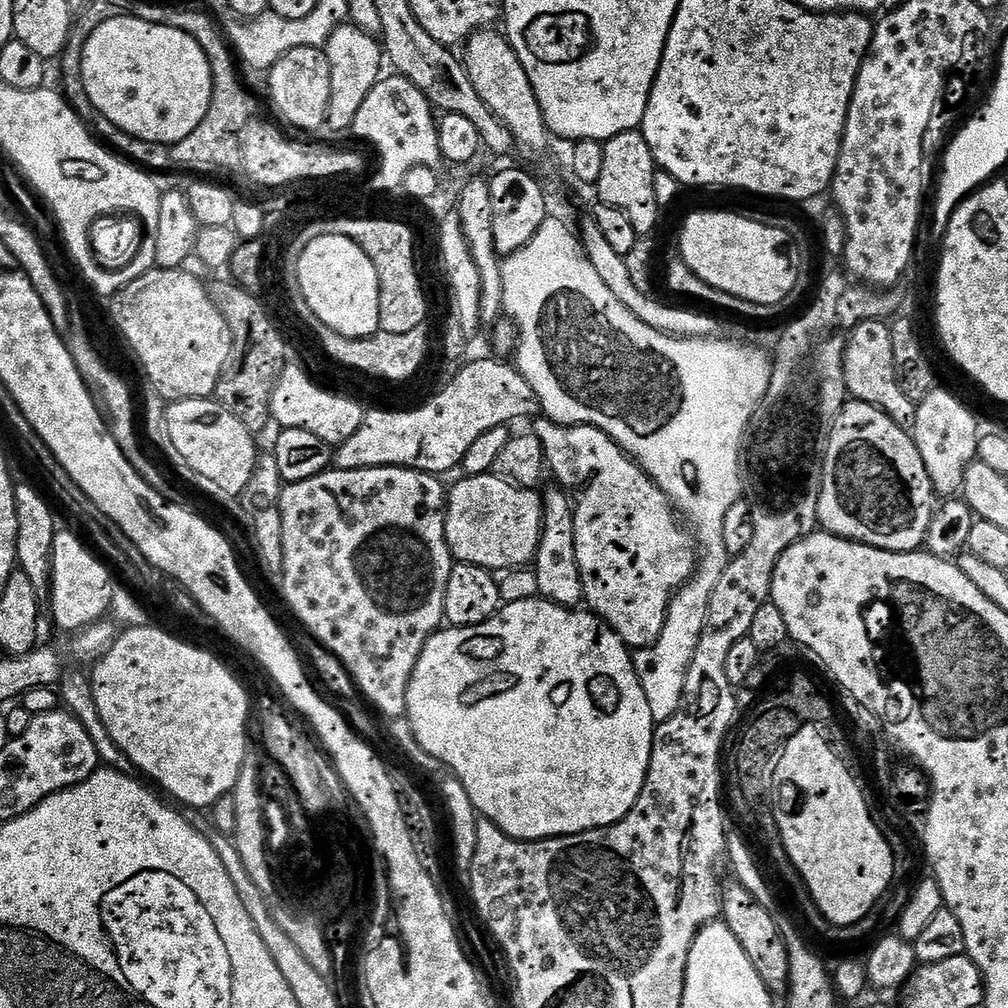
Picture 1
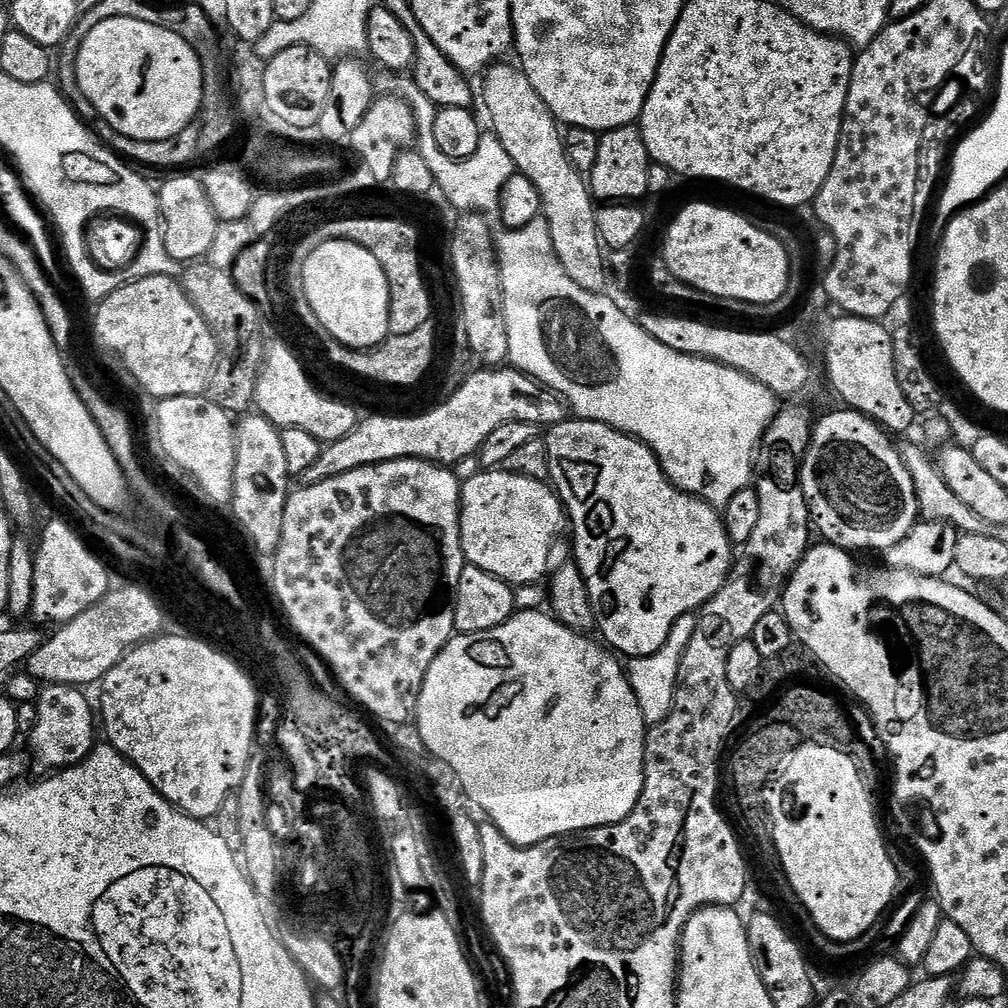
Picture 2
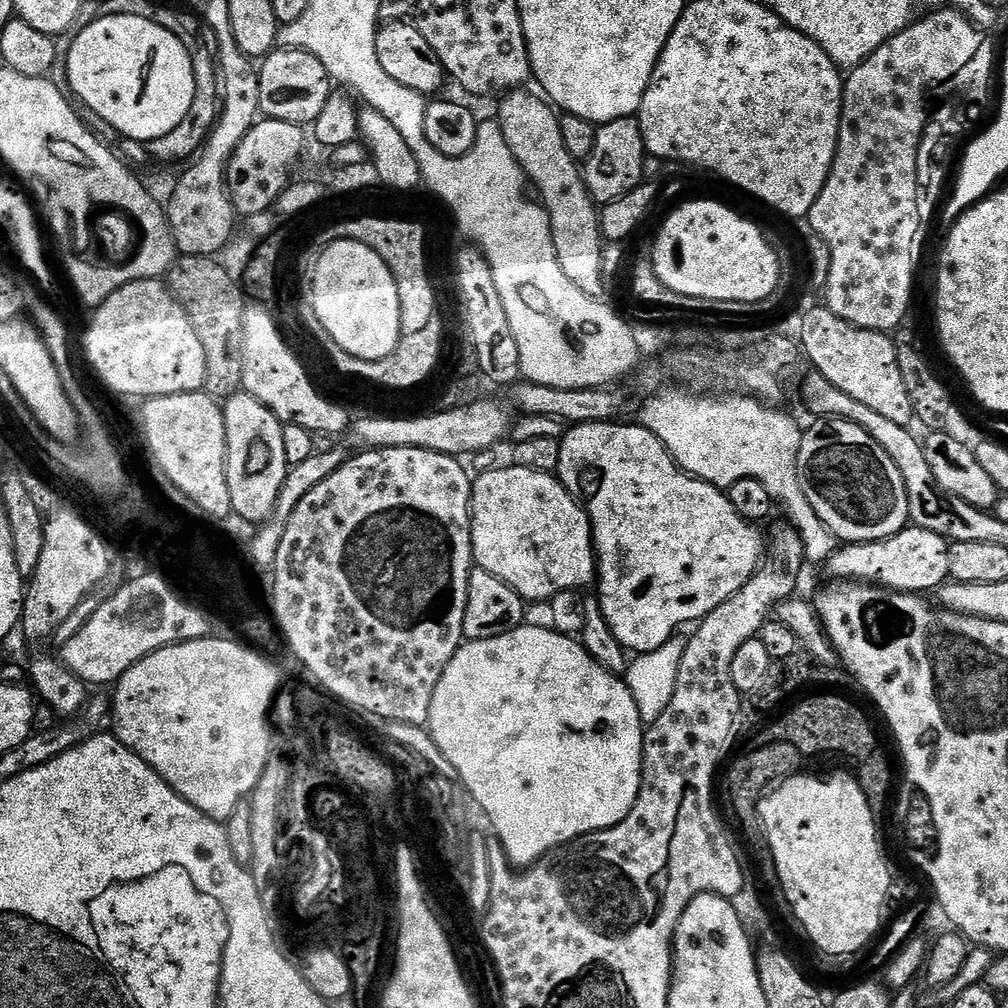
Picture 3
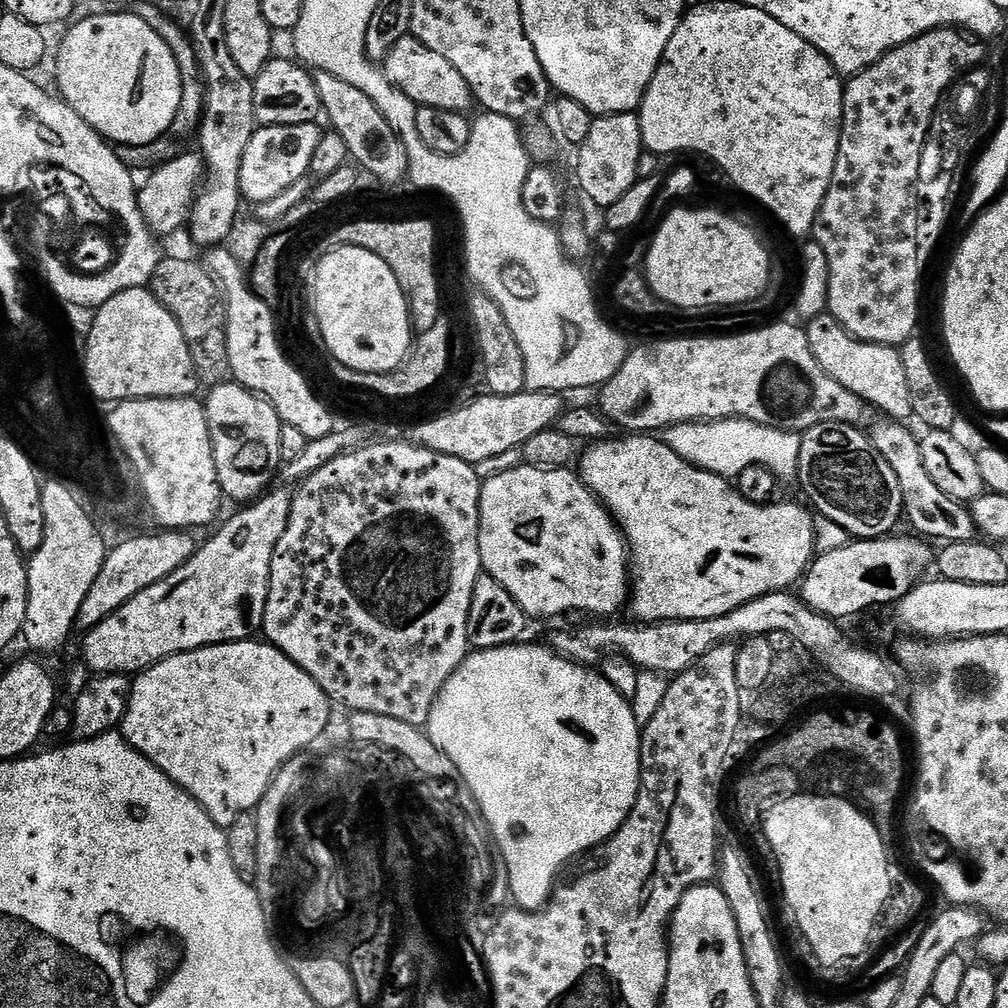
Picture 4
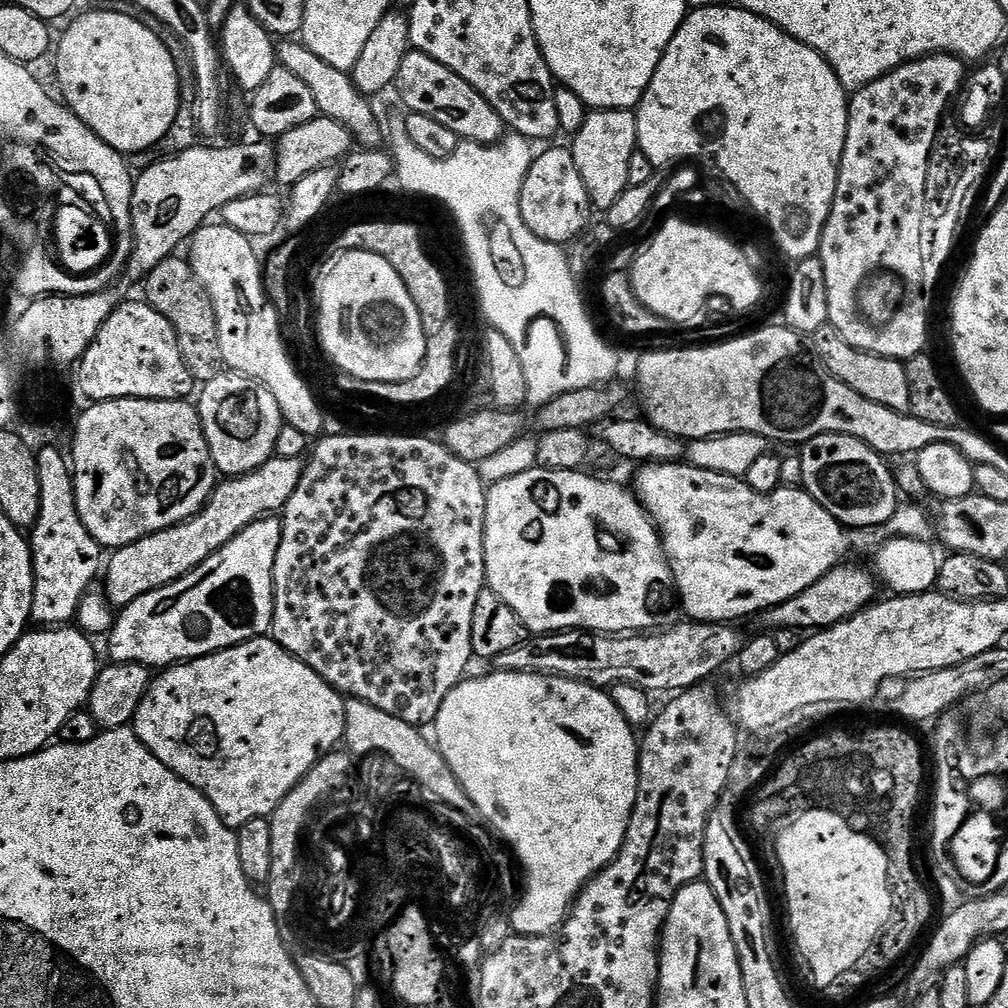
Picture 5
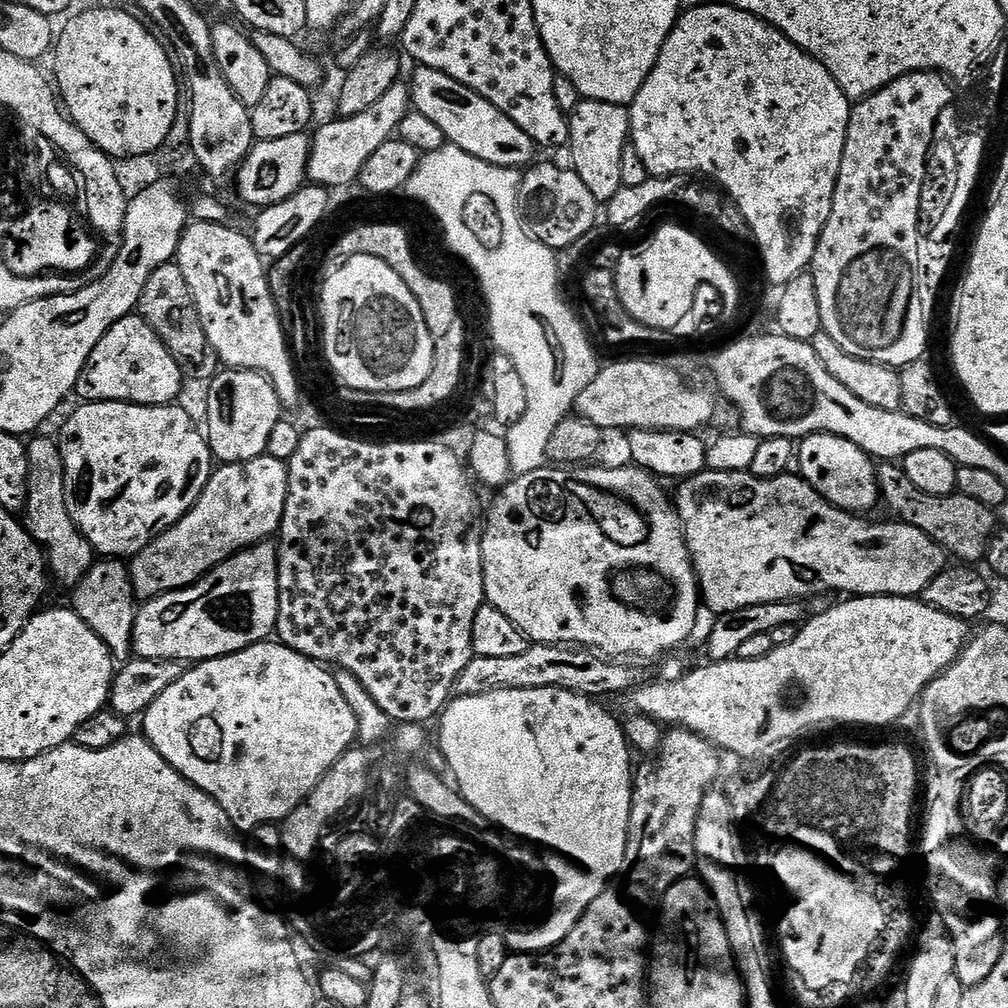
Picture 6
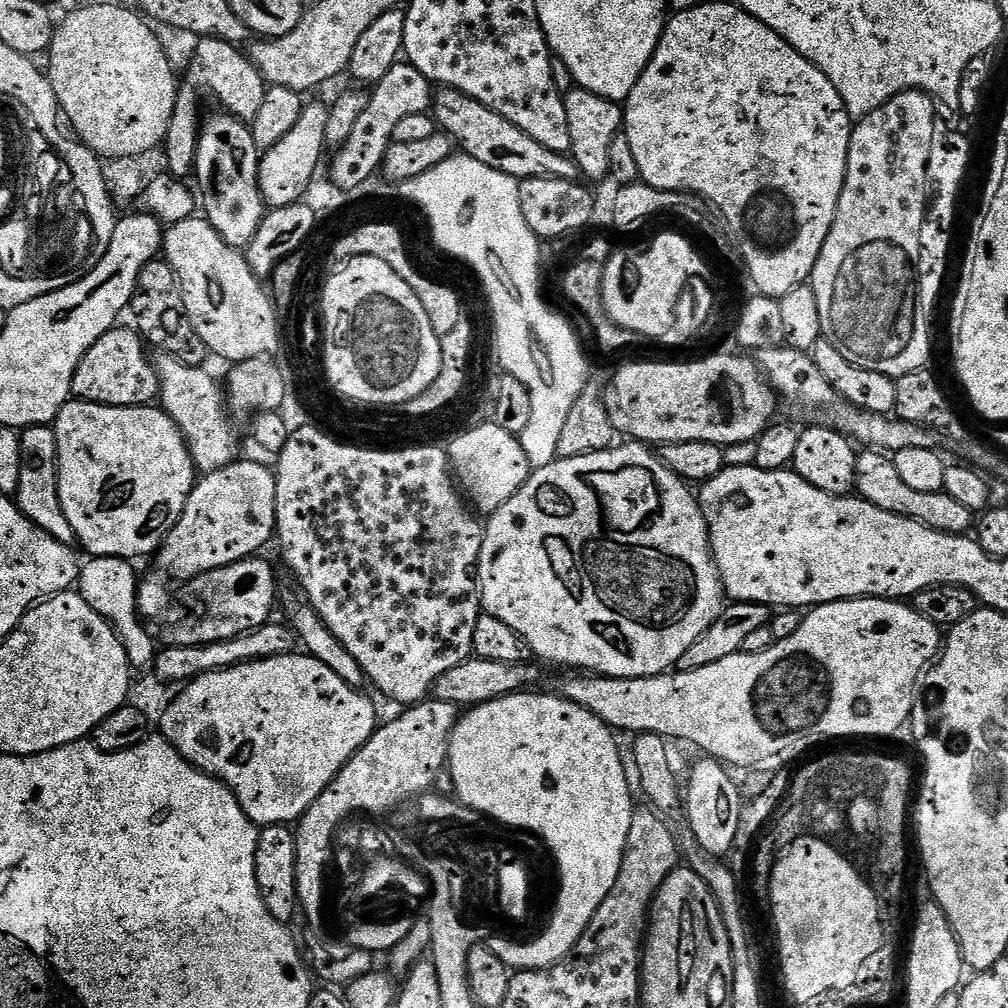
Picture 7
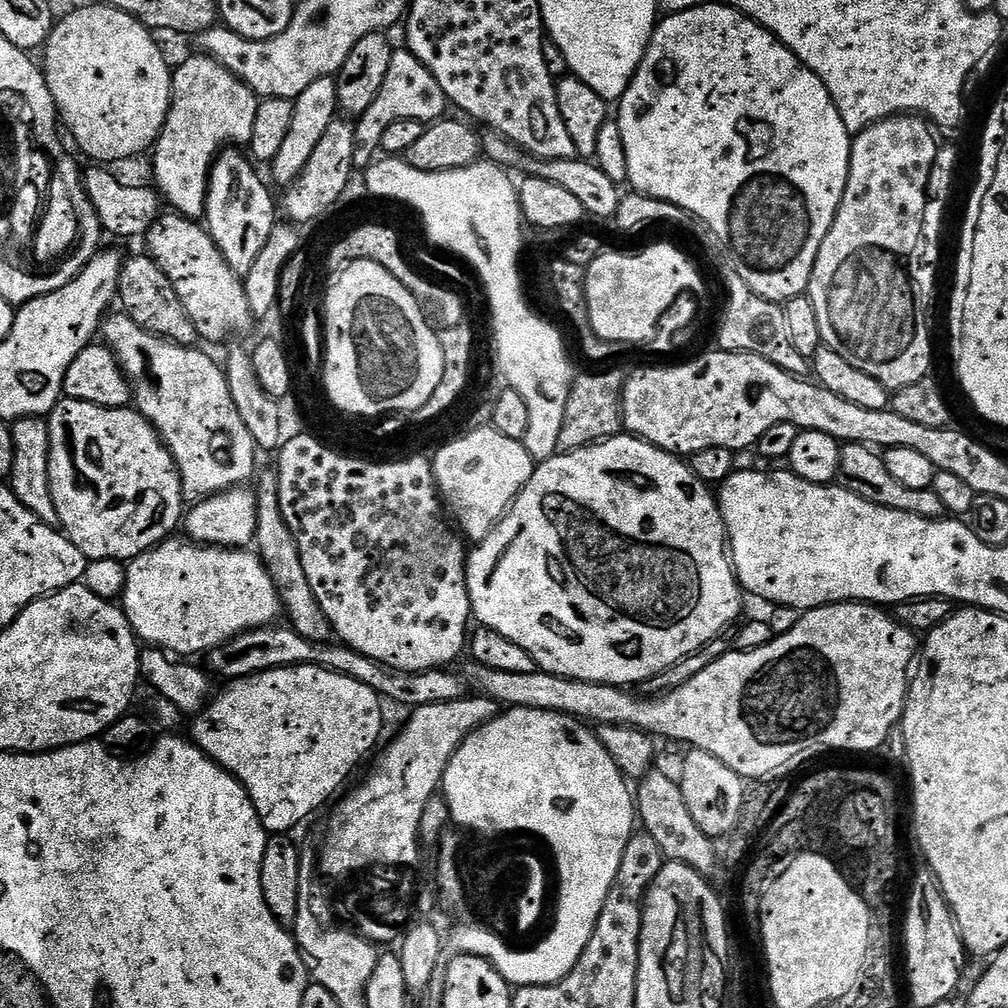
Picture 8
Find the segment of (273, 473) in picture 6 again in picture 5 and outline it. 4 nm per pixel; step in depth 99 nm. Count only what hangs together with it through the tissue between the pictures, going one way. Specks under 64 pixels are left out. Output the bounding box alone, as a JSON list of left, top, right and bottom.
[102,455,305,609]

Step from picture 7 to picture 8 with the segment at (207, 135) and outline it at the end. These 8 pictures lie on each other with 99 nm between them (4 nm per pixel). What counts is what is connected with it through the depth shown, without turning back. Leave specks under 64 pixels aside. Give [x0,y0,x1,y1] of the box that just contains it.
[204,150,278,277]

